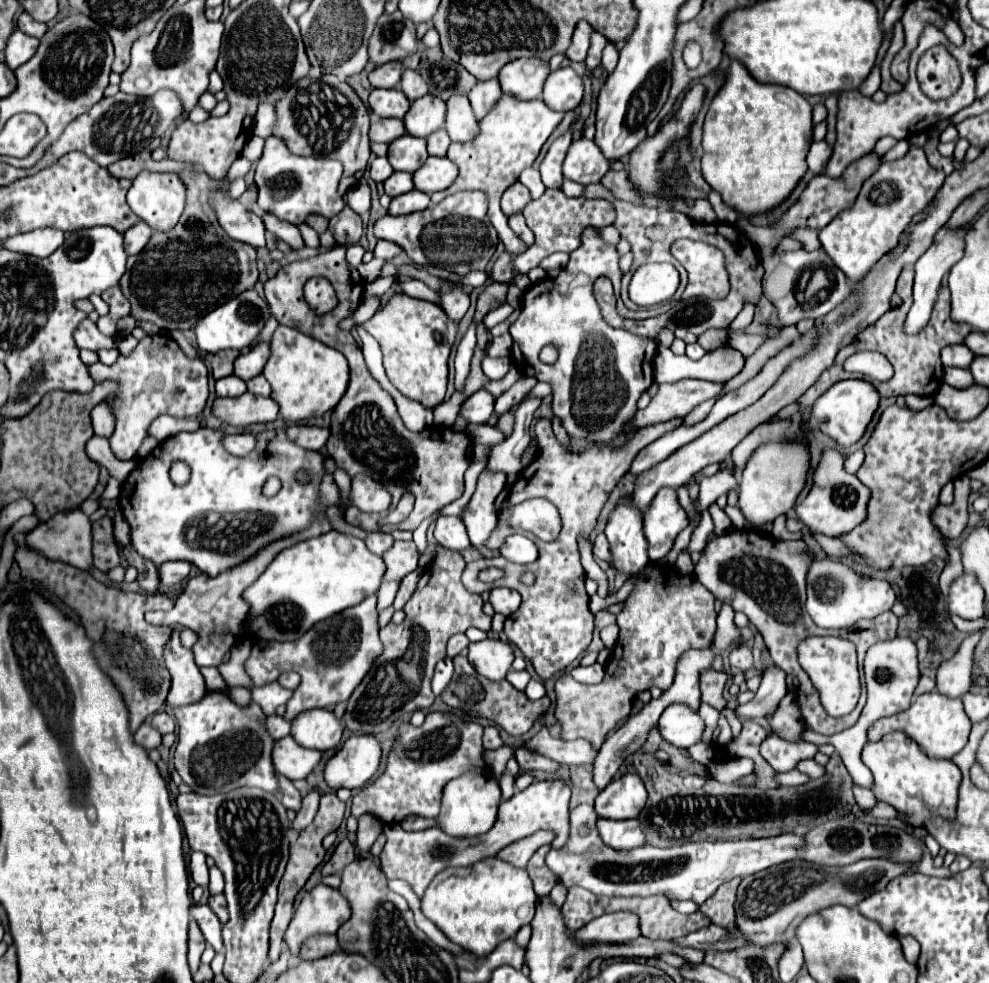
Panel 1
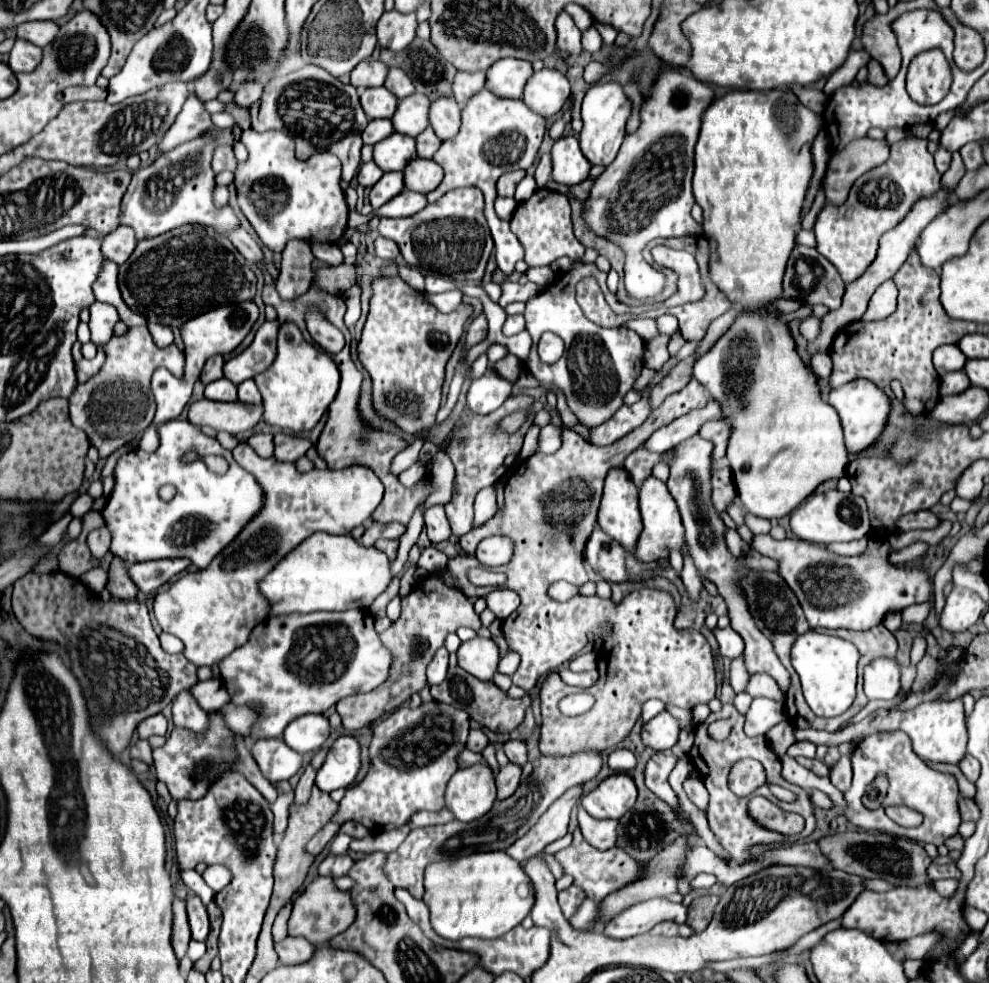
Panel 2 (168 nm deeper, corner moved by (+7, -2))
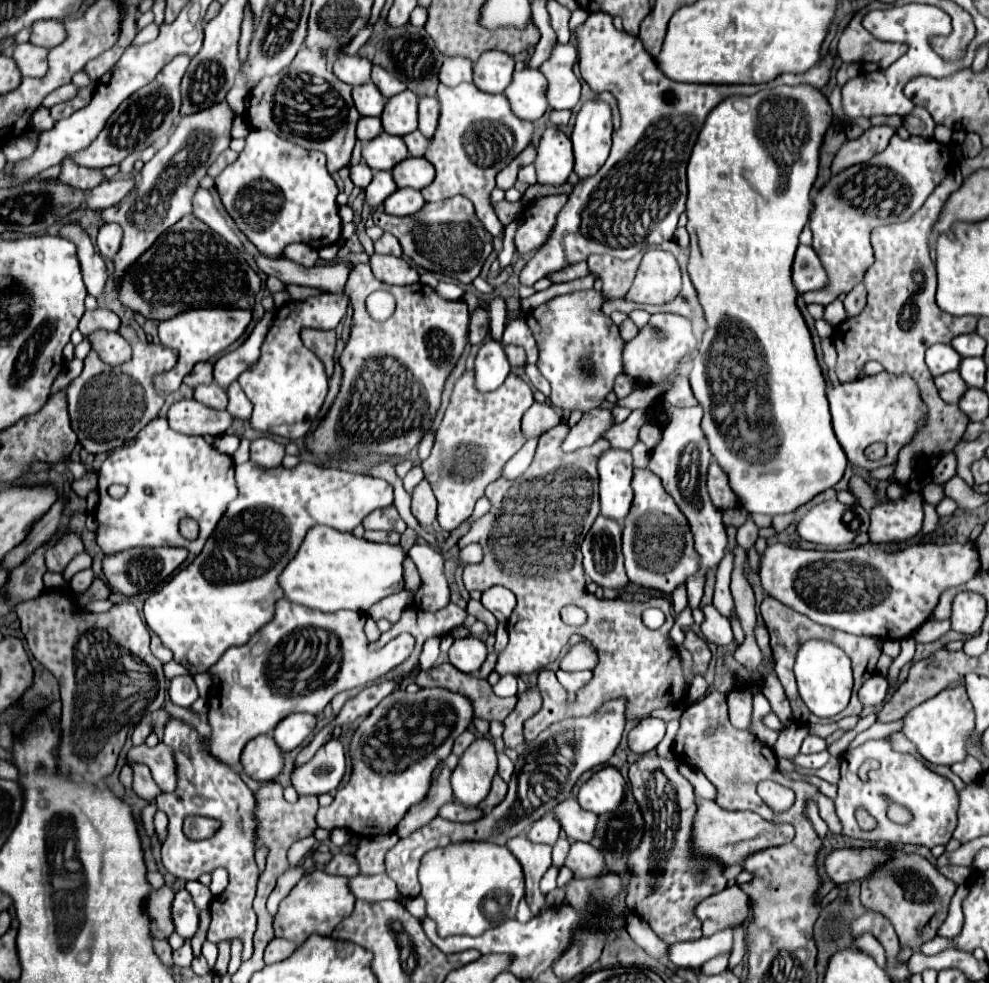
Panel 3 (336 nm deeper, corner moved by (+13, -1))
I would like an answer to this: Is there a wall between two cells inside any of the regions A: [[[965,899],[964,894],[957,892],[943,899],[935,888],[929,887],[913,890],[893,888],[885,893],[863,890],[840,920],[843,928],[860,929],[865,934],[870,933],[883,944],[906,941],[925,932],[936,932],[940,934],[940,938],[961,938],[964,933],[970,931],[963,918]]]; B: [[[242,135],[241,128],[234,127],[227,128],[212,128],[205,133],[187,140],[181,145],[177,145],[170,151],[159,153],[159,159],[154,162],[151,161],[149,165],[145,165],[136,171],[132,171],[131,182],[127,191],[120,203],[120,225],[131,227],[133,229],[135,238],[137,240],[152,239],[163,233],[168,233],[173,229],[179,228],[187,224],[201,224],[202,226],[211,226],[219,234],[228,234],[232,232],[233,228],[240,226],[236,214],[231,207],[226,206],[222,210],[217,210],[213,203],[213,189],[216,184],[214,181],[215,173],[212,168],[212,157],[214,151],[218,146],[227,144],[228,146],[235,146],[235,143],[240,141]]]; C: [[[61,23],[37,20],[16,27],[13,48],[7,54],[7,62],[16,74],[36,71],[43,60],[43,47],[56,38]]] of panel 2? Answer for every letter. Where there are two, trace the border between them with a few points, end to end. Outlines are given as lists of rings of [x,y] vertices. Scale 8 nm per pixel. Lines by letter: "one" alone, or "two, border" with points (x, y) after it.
A: one
B: one
C: two, border (16, 38), (28, 40), (42, 48)

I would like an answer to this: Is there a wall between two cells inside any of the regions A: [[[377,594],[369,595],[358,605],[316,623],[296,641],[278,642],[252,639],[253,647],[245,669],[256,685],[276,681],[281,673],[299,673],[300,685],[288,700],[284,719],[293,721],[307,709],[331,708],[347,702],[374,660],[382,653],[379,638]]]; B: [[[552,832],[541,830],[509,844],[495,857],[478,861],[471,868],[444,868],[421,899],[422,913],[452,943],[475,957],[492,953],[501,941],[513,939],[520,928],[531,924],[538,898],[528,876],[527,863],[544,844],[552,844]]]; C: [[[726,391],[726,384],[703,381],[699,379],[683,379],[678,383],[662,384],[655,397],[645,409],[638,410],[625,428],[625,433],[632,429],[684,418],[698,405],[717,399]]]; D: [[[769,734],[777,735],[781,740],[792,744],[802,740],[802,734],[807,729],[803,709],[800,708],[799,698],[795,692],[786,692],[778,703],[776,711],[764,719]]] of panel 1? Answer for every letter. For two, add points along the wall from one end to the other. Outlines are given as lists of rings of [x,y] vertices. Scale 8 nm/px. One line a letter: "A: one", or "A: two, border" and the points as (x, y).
A: one
B: two, border (494, 858), (517, 867), (526, 868)
C: one
D: one

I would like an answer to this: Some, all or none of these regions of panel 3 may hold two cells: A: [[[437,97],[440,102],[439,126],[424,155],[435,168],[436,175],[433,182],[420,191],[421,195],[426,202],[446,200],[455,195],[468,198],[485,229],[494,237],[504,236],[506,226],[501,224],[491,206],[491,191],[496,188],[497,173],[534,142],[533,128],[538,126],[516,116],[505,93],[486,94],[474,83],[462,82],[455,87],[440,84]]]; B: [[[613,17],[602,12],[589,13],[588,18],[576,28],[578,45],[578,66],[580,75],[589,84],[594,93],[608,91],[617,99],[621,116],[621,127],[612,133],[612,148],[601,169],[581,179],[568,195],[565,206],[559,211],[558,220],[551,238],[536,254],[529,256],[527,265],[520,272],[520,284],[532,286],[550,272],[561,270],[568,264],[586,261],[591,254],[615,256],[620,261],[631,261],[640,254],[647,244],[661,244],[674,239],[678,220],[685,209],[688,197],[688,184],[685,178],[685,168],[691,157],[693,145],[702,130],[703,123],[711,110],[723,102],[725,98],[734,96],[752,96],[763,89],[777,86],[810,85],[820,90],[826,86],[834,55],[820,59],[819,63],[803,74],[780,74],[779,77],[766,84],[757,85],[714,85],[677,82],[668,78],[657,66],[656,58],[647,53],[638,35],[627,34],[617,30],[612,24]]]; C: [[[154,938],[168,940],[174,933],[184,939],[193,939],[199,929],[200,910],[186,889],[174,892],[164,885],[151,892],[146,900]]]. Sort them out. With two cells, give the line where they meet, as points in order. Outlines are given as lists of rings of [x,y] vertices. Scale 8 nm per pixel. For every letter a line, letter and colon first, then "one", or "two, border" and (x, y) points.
A: one
B: one
C: two, border (175, 892), (171, 902), (171, 916), (175, 932)

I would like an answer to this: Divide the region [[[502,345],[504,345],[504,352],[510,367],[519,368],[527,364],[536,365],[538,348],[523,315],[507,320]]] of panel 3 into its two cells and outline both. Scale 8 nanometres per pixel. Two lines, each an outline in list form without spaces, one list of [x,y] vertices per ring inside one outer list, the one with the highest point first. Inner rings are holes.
[[[523,315],[507,320],[502,337],[502,345],[514,345],[524,348],[526,363],[535,366],[538,359],[538,348],[535,338],[528,328]]]
[[[504,345],[504,352],[507,355],[510,367],[519,368],[527,365],[524,348],[514,345]]]

